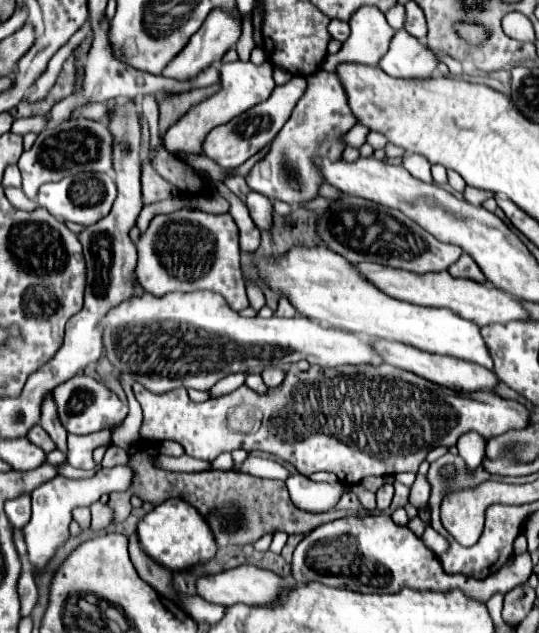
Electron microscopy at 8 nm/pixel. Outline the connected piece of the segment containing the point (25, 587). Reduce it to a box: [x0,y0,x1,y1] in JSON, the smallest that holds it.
[19,563,37,617]

